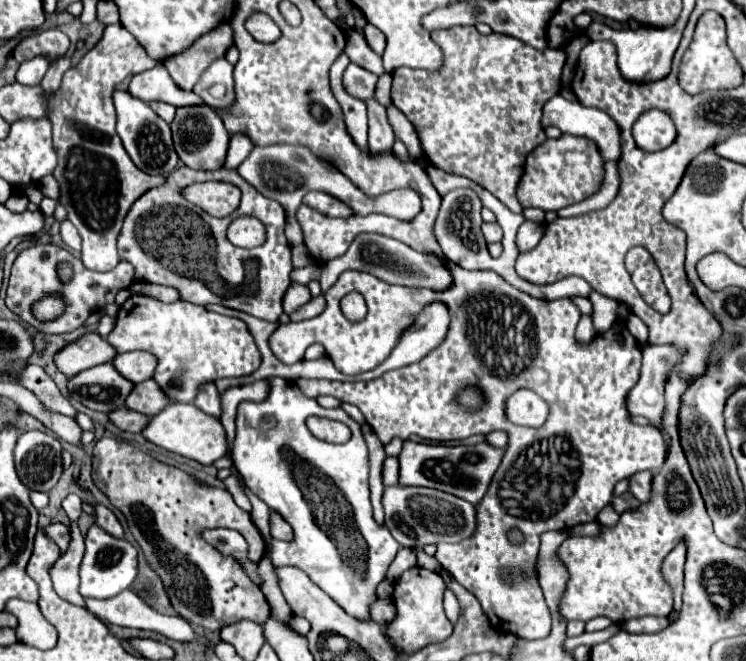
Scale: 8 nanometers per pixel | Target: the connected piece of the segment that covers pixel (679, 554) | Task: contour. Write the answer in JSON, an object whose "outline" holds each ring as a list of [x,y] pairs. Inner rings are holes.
{"outline":[[[680,542],[664,560],[664,578],[674,590],[674,610],[680,610],[682,606],[682,580],[684,580],[684,565],[686,561],[686,544]]]}

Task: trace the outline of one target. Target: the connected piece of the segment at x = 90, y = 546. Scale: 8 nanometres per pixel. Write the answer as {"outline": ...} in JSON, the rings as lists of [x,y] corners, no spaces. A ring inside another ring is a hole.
{"outline":[[[92,524],[86,534],[86,554],[80,568],[80,594],[86,598],[110,598],[118,592],[126,590],[138,574],[138,552],[136,548],[124,540],[114,538],[104,532],[98,524]]]}

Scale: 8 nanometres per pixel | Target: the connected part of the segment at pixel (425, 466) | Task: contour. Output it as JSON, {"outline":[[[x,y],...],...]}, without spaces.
{"outline":[[[404,442],[404,448],[398,456],[400,460],[400,484],[402,486],[426,486],[436,488],[448,494],[454,494],[470,504],[480,504],[486,494],[494,472],[498,470],[504,458],[504,448],[496,448],[488,442],[472,446],[444,446],[444,444],[416,444]]]}

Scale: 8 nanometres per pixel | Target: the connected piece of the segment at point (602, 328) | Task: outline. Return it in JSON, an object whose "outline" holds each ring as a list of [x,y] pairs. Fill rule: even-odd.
{"outline":[[[594,290],[590,292],[588,298],[594,304],[594,316],[592,316],[594,328],[600,334],[604,334],[606,330],[610,330],[610,326],[616,320],[616,302],[606,298],[606,296],[602,296],[602,294],[598,294],[598,292],[594,292]]]}

